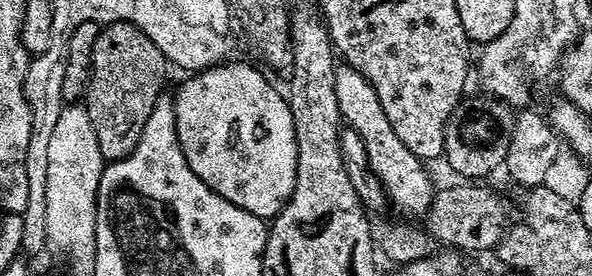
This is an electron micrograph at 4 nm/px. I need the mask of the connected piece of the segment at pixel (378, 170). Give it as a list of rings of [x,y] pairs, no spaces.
[[[341,62],[334,73],[334,94],[338,96],[341,120],[365,145],[367,167],[380,179],[387,202],[392,202],[404,215],[425,215],[434,194],[425,160],[410,153],[410,149],[398,141],[398,133],[394,133],[394,125],[386,121],[386,113],[382,113],[382,101],[378,101],[374,87],[362,77],[362,73],[358,73],[358,69]]]

